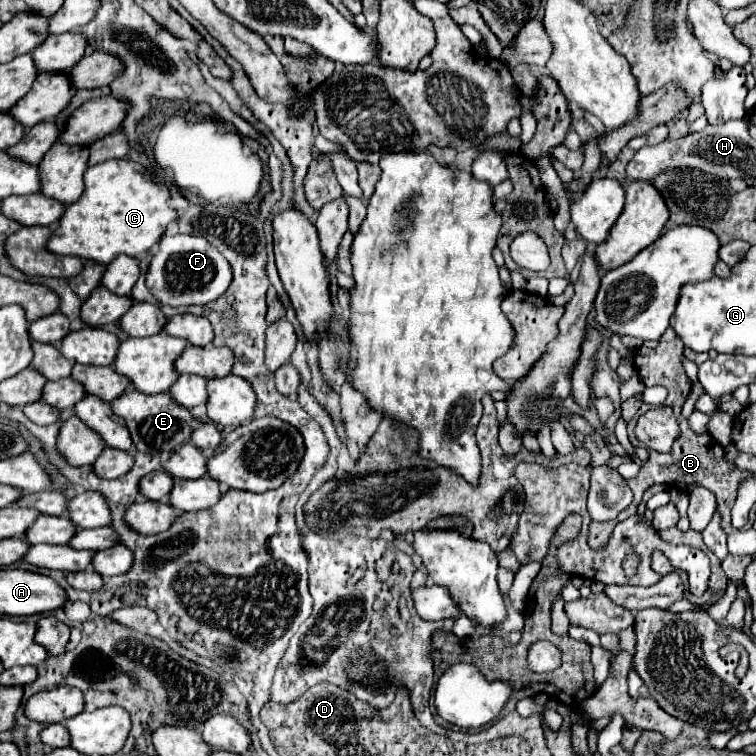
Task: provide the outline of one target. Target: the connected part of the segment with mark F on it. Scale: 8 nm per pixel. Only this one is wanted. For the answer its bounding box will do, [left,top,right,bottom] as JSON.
[147,235,231,307]

